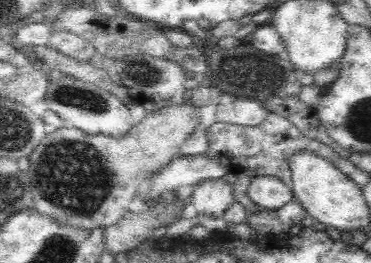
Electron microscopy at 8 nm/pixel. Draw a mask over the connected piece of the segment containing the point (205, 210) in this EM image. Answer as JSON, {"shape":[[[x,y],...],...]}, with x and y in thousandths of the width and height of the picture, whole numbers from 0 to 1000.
{"shape":[[[598,677],[526,703],[515,741],[531,817],[558,829],[598,829],[612,787],[633,764],[628,707],[604,696]]]}

